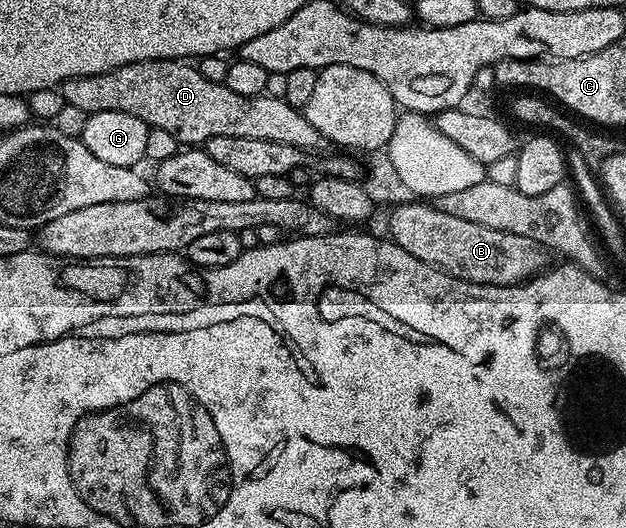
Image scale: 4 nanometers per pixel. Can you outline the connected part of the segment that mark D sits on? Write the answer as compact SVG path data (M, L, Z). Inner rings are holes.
M173 58L124 64L96 76L76 76L64 80L60 89L68 106L80 108L88 116L96 112L128 112L128 116L144 120L150 128L164 128L164 132L172 132L179 144L205 144L212 136L232 136L244 140L272 140L272 144L292 144L303 152L327 149L328 146L326 138L308 124L305 113L299 107L288 104L285 98L273 98L265 93L236 96L225 82L209 83L193 65Z

